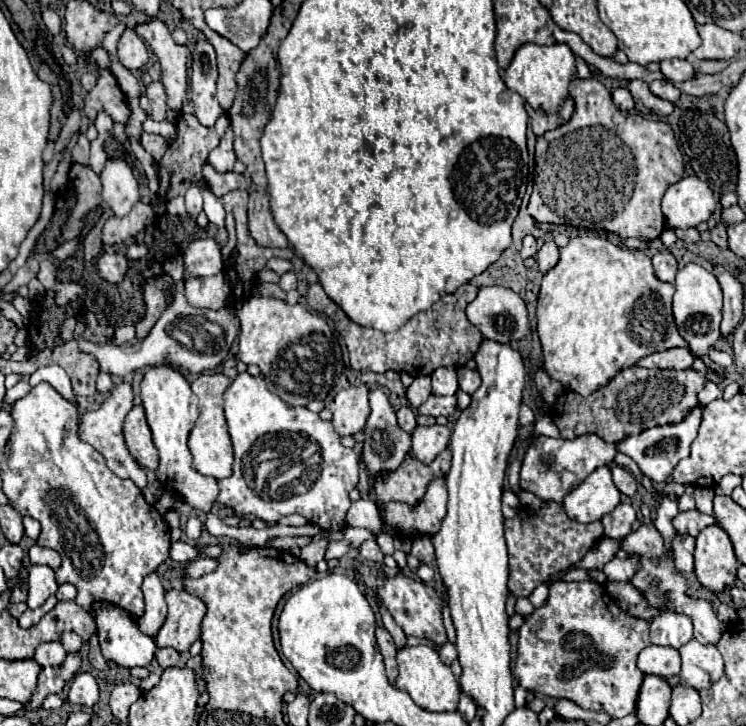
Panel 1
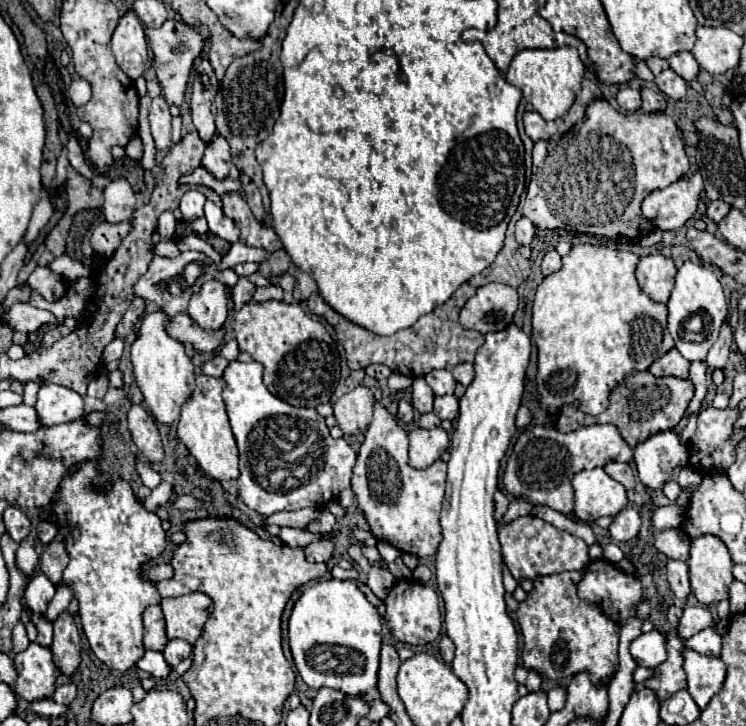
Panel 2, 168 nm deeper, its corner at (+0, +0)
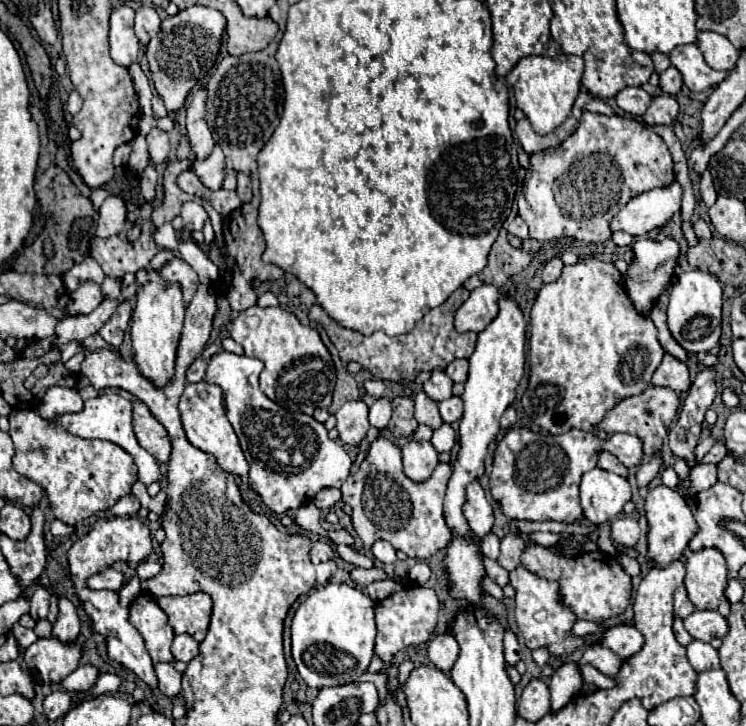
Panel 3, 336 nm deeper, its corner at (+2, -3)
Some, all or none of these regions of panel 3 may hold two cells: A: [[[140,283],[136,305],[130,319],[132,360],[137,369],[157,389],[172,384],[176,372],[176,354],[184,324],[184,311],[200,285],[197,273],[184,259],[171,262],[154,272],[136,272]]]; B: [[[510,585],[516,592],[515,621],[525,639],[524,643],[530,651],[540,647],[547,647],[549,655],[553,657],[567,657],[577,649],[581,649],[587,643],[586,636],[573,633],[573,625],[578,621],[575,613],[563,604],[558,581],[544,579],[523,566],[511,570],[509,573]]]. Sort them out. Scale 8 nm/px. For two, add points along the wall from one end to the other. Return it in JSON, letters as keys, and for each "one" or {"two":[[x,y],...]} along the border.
{"A":{"two":[[157,271],[157,274],[167,286],[175,283],[179,287],[185,306]]},"B":"one"}

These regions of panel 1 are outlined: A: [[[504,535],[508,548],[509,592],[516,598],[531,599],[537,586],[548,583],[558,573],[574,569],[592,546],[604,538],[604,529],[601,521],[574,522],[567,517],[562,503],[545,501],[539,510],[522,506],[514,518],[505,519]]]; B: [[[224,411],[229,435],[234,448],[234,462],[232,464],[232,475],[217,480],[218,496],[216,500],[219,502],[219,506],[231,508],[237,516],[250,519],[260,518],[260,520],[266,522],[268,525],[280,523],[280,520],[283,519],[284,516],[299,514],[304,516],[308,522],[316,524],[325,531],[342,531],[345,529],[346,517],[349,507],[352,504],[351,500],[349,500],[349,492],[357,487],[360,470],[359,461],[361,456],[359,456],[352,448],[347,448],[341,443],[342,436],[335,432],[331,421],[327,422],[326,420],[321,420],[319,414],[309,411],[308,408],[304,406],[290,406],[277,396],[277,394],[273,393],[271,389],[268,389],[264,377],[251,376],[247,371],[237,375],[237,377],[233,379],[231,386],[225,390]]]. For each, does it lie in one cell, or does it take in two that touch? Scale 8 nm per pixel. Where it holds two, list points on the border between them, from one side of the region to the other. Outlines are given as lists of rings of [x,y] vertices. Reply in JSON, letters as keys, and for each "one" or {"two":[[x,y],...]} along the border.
{"A":"one","B":"one"}

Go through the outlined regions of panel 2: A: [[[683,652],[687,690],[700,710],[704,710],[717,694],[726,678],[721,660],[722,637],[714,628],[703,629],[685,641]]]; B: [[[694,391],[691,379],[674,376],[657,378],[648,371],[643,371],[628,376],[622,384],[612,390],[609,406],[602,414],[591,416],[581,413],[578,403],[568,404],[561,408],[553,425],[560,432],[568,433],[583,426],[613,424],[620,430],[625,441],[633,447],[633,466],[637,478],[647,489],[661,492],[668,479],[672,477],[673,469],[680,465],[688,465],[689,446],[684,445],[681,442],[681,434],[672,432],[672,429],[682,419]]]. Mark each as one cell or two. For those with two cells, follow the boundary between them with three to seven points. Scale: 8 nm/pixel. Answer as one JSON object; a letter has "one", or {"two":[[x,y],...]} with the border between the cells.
{"A":{"two":[[686,647],[688,646],[705,655],[719,657]]},"B":{"two":[[671,430],[653,433],[633,447]]}}

